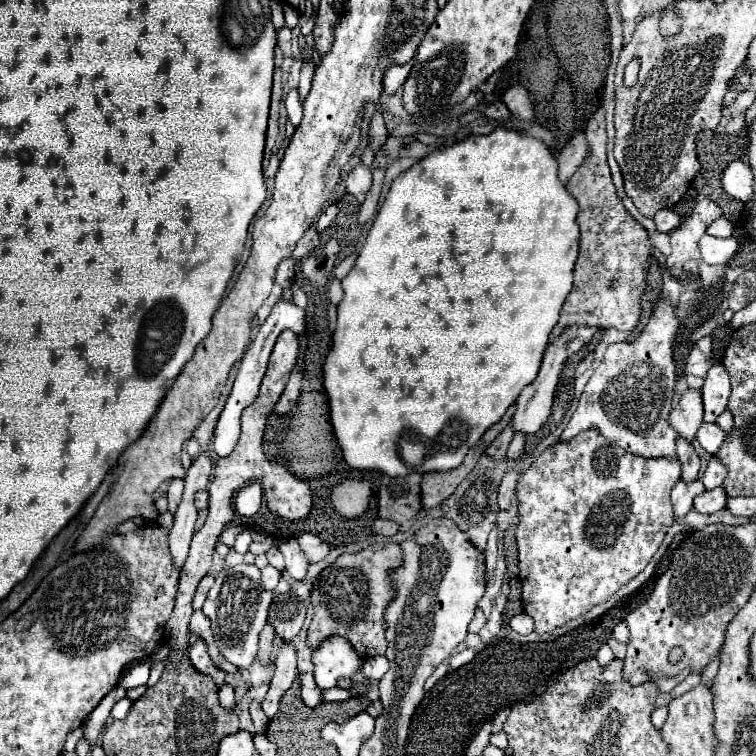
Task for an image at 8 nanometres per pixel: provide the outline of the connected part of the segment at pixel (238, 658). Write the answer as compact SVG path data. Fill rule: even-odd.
M235 565L223 569L215 585L207 593L207 601L203 605L203 613L211 621L215 643L221 651L221 655L233 663L239 669L247 669L255 655L259 645L259 633L267 621L269 605L273 601L273 593L263 587L261 583L261 571L255 565Z

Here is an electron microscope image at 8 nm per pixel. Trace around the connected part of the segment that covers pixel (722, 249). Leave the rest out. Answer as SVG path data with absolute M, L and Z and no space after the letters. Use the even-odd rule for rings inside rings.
M703 235L701 241L699 241L699 249L701 249L701 257L707 263L711 263L711 265L727 263L737 251L737 241L733 237L729 237L729 239L715 239L715 237Z

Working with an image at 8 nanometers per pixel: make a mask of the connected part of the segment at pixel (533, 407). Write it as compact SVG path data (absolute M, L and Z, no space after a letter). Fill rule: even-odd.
M563 329L563 331L559 333L559 337L549 343L537 379L521 391L521 395L519 395L519 399L517 399L517 411L515 411L515 415L513 415L513 431L523 433L523 435L535 435L535 433L547 423L547 419L549 419L549 415L551 415L553 393L555 393L557 383L559 383L559 373L561 373L561 369L563 369L563 363L567 361L567 343L569 343L569 341L567 341L567 335L569 335L569 329Z

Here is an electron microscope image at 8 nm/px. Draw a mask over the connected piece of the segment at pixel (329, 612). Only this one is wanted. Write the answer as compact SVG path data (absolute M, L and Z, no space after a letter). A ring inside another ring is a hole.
M373 543L359 553L341 555L321 573L313 587L311 603L315 607L315 617L307 631L307 645L315 647L325 637L339 635L345 637L361 657L385 655L385 609L395 597L391 571L401 565L403 551L399 543Z

